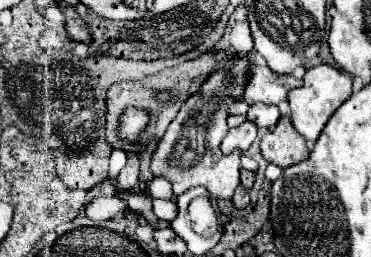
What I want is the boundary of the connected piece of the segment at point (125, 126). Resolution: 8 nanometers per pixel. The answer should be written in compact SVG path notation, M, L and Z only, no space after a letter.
M126 107L118 119L118 135L130 143L138 143L140 133L148 127L150 113L140 107Z

